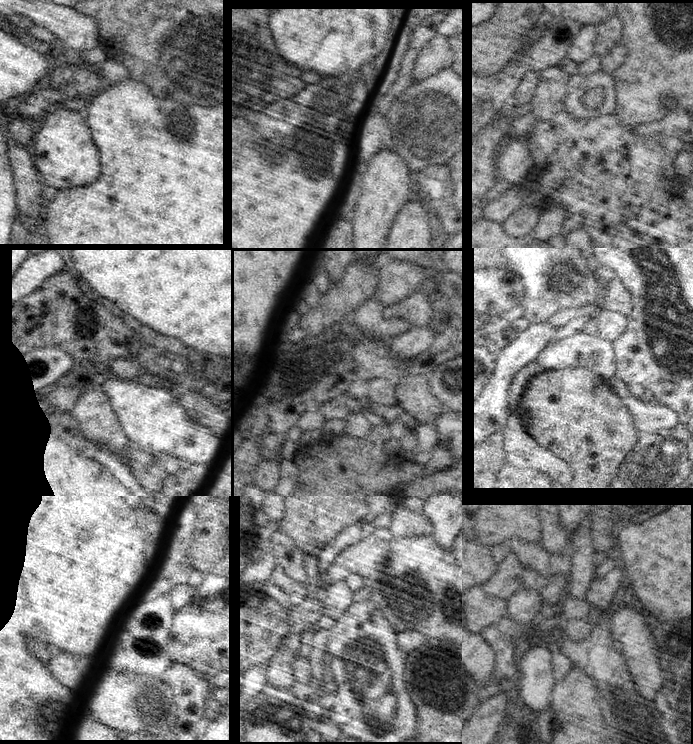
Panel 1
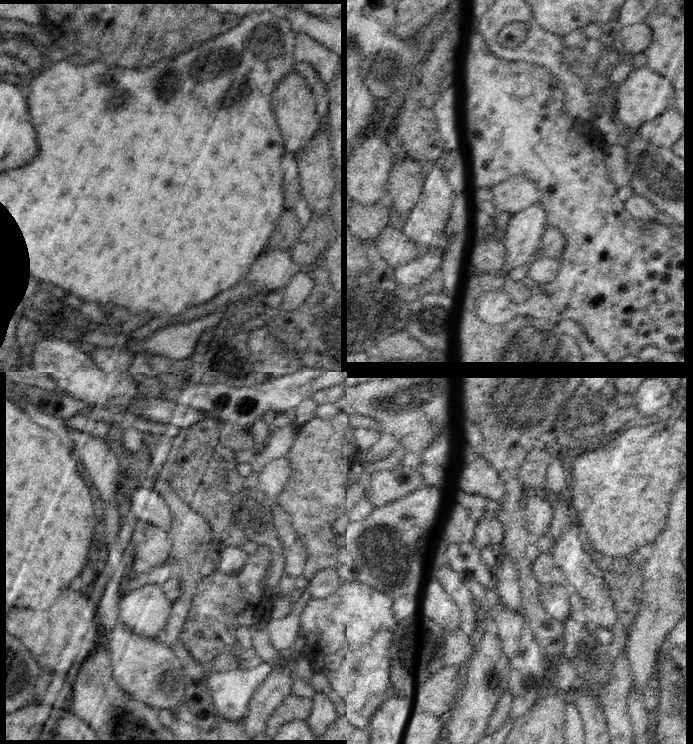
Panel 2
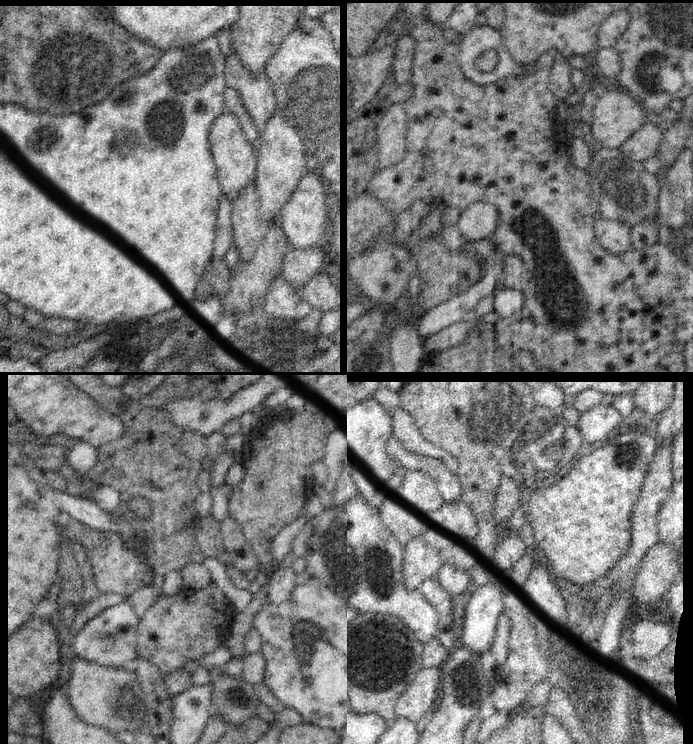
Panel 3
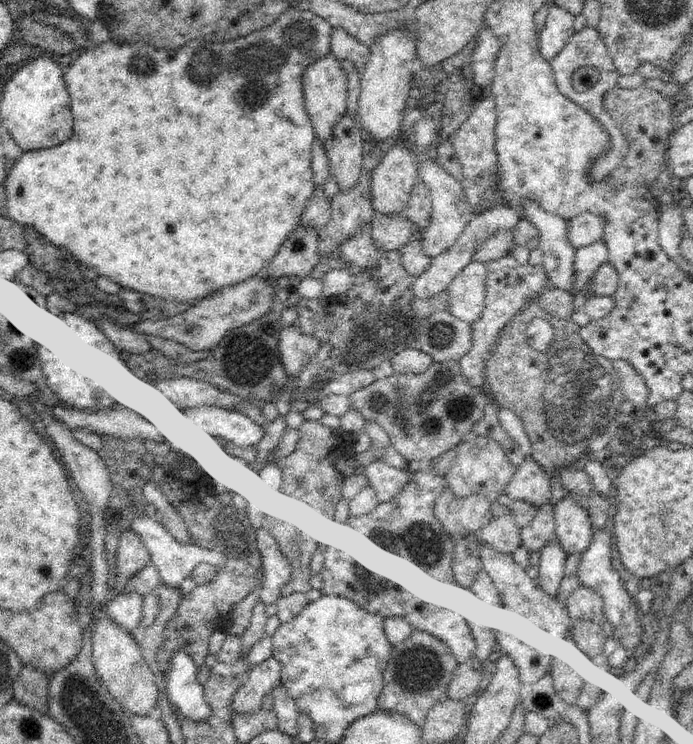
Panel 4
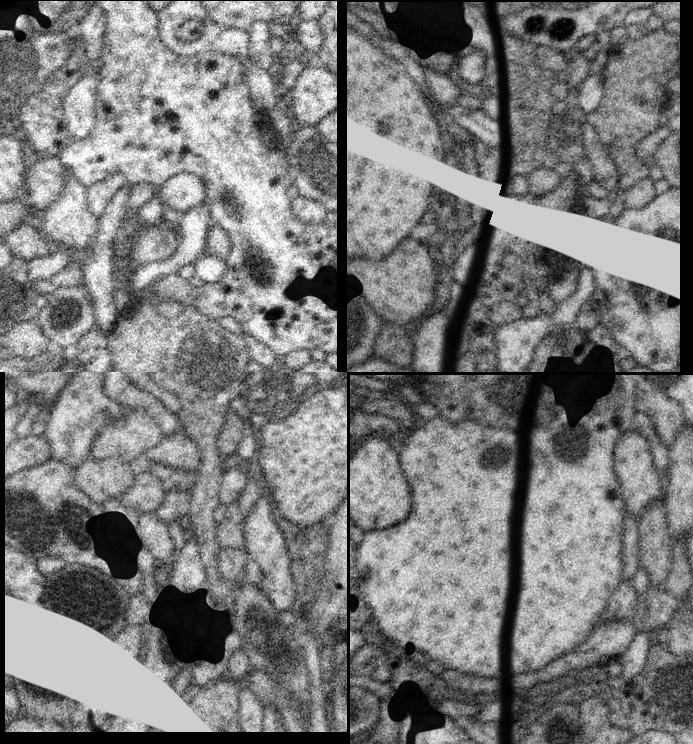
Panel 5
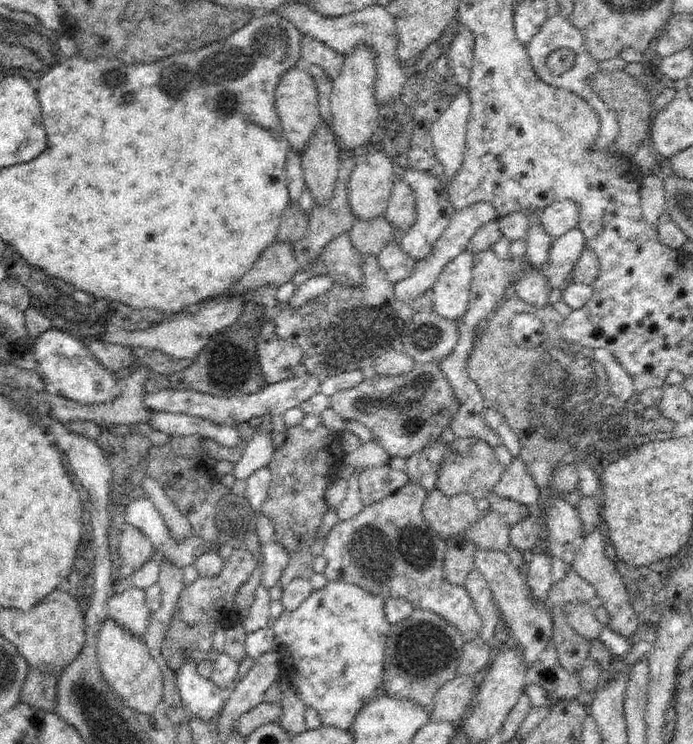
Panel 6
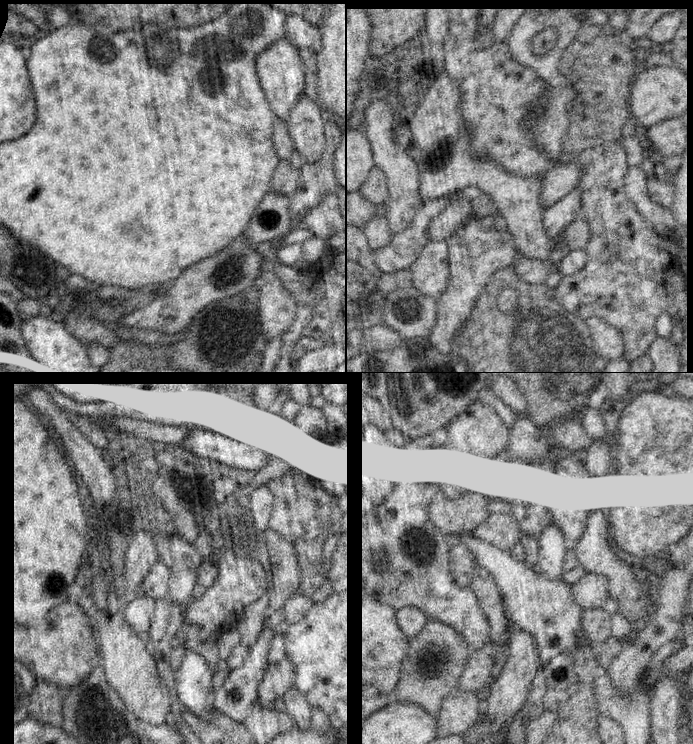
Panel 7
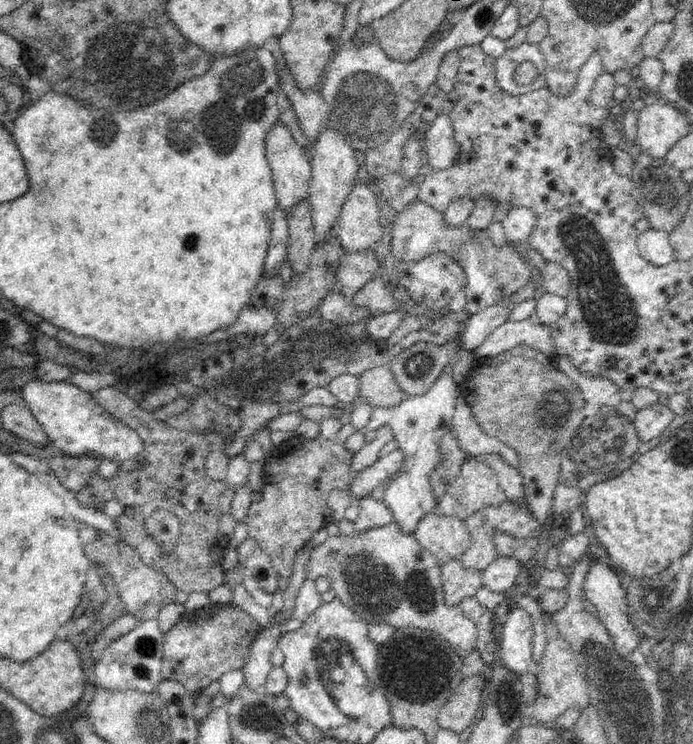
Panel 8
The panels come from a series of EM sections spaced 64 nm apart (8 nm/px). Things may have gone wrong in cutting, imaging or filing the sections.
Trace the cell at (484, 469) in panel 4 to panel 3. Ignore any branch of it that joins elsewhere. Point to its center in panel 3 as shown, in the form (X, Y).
(419, 495)

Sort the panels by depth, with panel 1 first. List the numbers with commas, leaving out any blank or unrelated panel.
1, 8, 3, 5, 2, 6, 4, 7

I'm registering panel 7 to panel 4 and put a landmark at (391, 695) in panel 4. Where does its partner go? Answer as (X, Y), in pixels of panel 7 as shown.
(406, 691)

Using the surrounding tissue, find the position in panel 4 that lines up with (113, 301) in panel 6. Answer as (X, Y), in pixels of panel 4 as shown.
(134, 292)

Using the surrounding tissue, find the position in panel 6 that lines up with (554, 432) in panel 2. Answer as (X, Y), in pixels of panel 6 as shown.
(587, 444)

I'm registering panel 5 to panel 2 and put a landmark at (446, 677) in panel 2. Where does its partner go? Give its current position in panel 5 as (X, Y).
(127, 635)

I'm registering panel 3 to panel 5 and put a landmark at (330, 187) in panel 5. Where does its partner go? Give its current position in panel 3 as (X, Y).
(633, 207)

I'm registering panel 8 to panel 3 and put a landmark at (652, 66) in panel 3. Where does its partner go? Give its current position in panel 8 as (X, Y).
(692, 76)

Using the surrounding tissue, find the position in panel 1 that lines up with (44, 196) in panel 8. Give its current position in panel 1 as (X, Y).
(115, 182)

